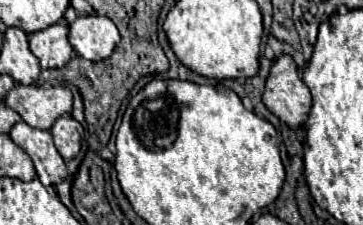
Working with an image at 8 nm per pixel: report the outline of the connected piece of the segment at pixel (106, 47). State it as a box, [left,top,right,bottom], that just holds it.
[69,16,119,62]

